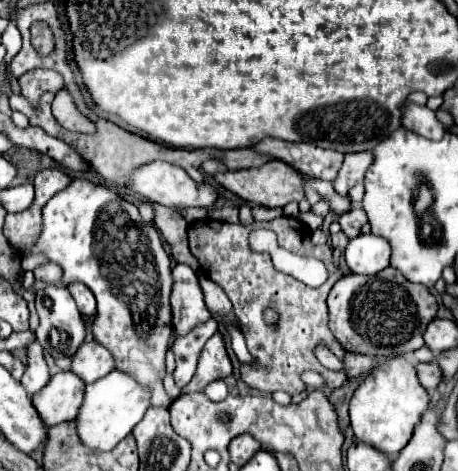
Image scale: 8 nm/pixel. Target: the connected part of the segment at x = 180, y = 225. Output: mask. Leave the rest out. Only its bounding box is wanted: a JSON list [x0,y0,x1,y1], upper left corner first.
[153,205,199,271]

